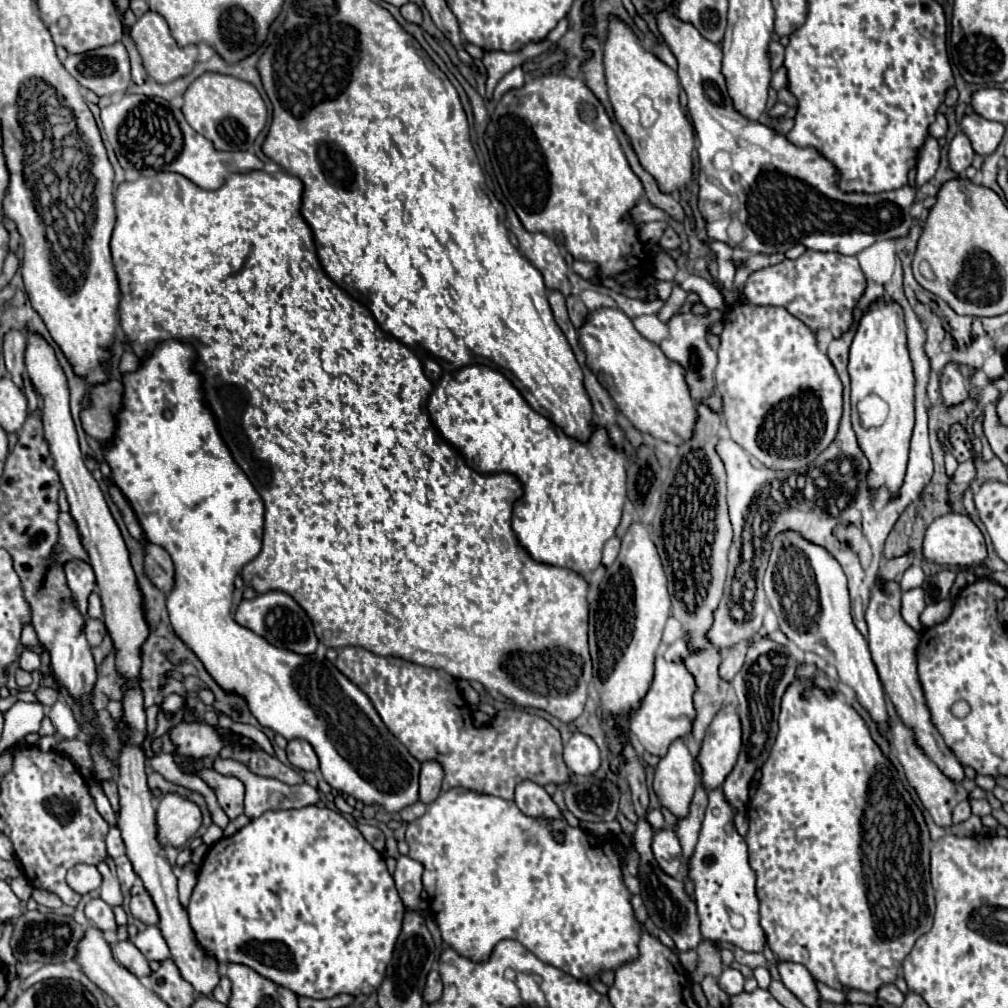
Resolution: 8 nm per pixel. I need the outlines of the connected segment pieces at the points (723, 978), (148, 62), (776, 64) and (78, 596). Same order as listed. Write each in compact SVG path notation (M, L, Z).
M723 969L723 973L719 975L719 987L727 993L727 995L739 995L743 991L743 975L737 969Z
M147 11L141 19L137 19L137 23L131 27L131 37L143 57L143 65L145 65L149 77L157 83L171 83L179 77L185 77L193 71L193 67L197 63L197 47L195 45L179 47L169 33L167 21L159 13Z
M771 41L769 45L769 53L771 53L771 65L773 65L773 71L777 71L781 65L783 65L783 57L785 57L785 49L779 41Z
M69 561L65 563L65 575L69 581L69 589L73 589L73 599L81 613L87 613L87 597L95 587L95 575L89 563L85 561Z

